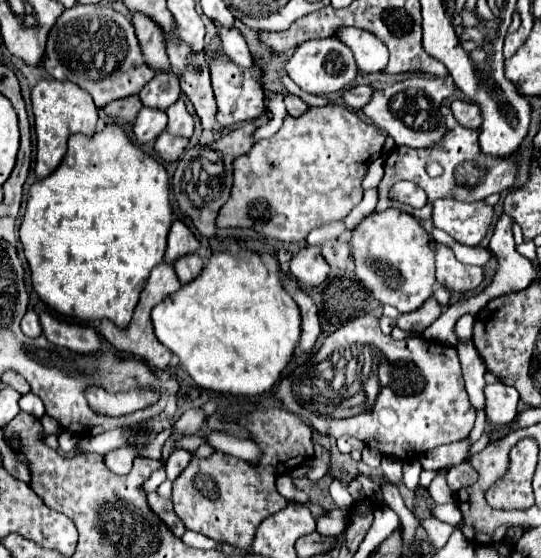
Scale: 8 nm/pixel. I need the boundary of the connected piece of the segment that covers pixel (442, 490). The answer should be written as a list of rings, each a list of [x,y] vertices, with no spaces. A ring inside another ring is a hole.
[[[449,467],[441,469],[439,475],[432,481],[429,486],[430,494],[434,501],[439,504],[445,504],[449,502],[455,502],[456,496],[453,491],[449,488],[446,475]]]

